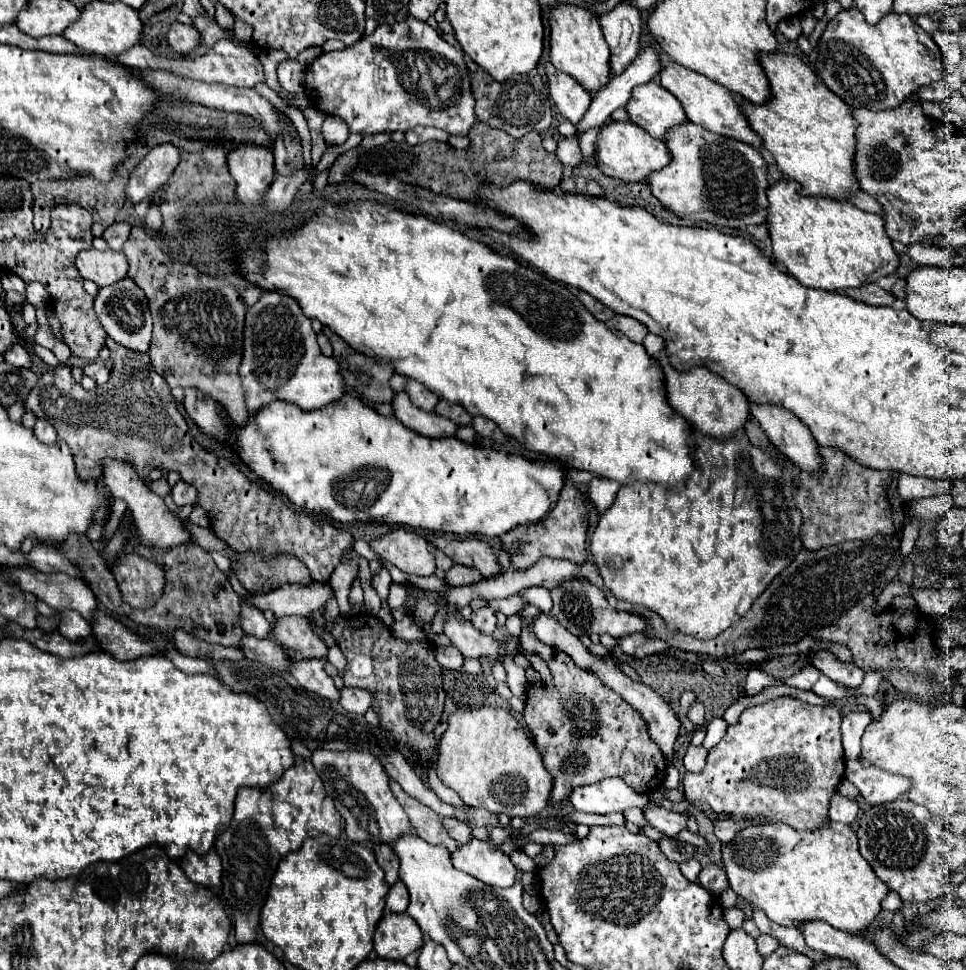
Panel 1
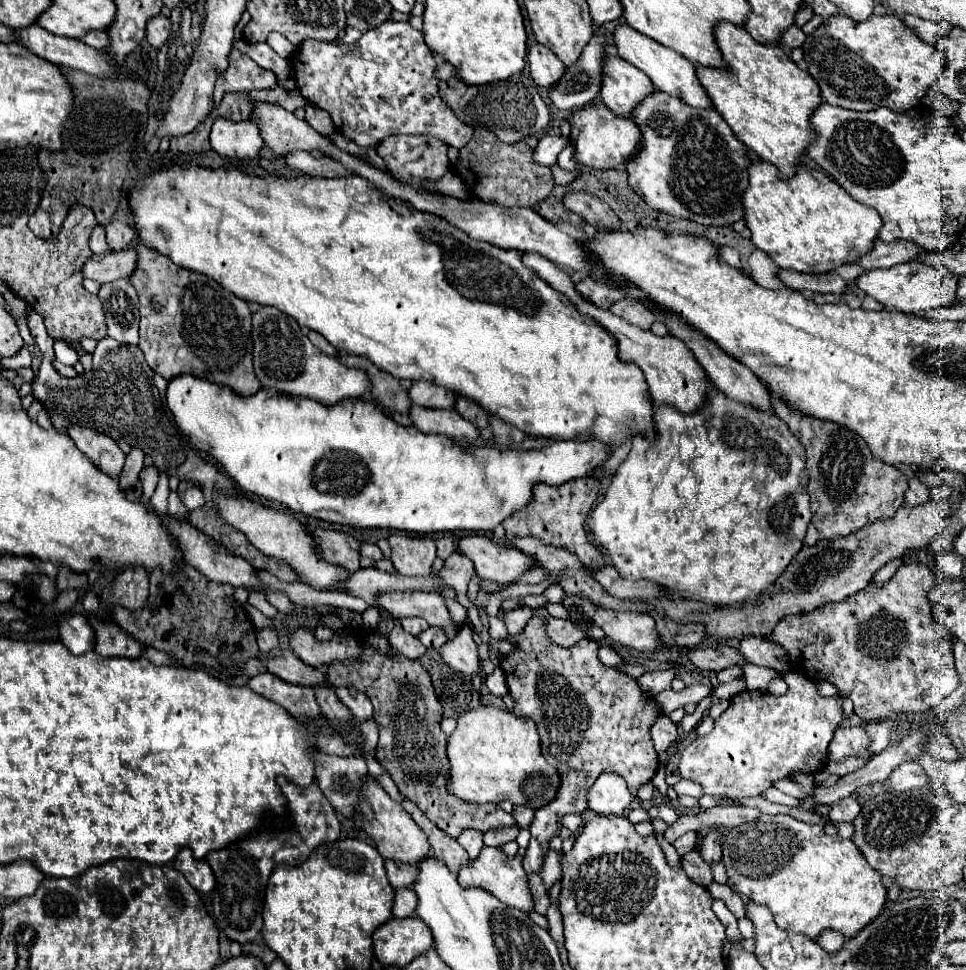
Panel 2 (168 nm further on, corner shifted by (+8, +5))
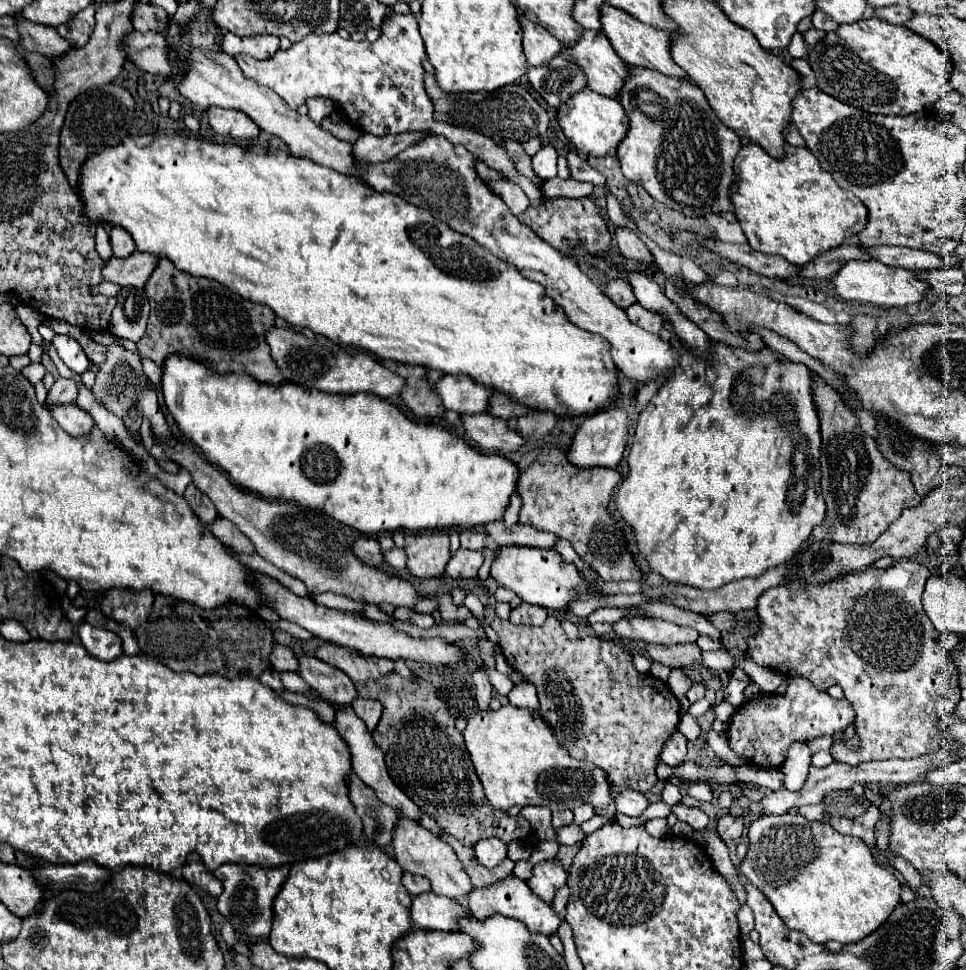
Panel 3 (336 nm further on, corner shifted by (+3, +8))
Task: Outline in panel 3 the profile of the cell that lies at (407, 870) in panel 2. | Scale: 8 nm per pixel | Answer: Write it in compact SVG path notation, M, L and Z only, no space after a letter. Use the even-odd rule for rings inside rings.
M404 873L402 875L402 883L408 889L410 895L418 895L418 893L426 893L430 889L430 881L426 877L418 877L418 875L410 875Z

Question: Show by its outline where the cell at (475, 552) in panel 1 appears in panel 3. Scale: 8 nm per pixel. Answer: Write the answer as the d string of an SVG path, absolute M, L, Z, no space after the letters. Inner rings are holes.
M518 545L498 547L490 575L496 579L500 587L514 591L526 603L542 605L556 611L566 611L568 603L574 599L576 593L600 591L598 583L588 583L576 569L576 565L564 561L564 557L554 549L546 551L546 549L532 549Z

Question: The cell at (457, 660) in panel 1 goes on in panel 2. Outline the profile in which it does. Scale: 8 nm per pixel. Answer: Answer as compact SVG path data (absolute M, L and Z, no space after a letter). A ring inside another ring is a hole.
M467 626L461 628L461 632L441 648L441 656L447 662L447 666L451 666L457 672L463 672L469 676L475 676L475 674L483 676L483 670L479 666L477 646Z

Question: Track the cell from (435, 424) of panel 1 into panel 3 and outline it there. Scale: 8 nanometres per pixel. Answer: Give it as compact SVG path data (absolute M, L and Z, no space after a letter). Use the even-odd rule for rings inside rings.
M486 413L462 415L462 425L468 435L478 447L482 449L496 449L496 451L514 451L518 449L524 439L506 427L506 421L494 419Z

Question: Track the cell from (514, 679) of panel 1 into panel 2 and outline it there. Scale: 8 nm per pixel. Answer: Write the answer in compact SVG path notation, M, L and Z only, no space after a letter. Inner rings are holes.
M491 618L491 626L489 626L489 634L495 640L505 640L507 638L507 628L505 622L501 618Z

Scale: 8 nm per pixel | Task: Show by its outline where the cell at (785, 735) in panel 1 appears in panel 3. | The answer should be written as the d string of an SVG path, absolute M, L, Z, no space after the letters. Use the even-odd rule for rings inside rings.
M792 677L788 679L788 691L784 695L760 693L756 699L742 703L726 725L726 741L734 753L748 759L756 767L776 769L784 765L792 743L806 743L816 737L840 733L852 721L854 709L846 703L846 699L836 701L826 691L814 687L808 679Z

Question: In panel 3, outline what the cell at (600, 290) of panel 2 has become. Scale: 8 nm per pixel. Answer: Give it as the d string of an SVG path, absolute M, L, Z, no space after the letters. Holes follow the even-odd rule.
M614 279L614 281L606 281L604 283L604 293L622 309L630 307L632 303L636 303L634 299L634 293L630 291L630 287L626 283L622 283L620 279Z

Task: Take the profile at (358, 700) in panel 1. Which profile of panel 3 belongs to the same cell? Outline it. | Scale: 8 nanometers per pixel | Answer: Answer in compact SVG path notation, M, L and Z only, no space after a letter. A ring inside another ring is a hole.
M356 697L352 701L352 709L356 711L356 715L366 723L366 727L370 731L374 731L374 727L378 725L380 721L380 715L382 715L382 703L374 701L374 699L360 699Z

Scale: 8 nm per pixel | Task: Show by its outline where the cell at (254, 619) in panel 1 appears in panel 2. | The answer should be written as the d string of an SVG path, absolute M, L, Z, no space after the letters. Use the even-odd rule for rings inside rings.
M263 628L263 630L257 630L257 644L259 644L259 650L263 654L271 652L273 648L279 646L279 638L277 638L277 632L271 630L271 628Z

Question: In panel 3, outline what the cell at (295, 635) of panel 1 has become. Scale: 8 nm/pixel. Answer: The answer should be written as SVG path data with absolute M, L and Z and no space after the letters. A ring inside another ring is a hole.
M322 643L316 649L316 657L344 671L354 683L366 683L370 679L380 679L382 675L394 671L394 659L362 655L354 649L340 647L334 643Z

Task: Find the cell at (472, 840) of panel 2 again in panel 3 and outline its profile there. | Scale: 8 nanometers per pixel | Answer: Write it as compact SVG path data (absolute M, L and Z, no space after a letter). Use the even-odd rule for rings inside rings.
M480 839L476 845L474 845L474 853L476 853L476 859L486 865L486 867L494 867L498 865L504 857L506 857L506 843L500 841L500 839Z

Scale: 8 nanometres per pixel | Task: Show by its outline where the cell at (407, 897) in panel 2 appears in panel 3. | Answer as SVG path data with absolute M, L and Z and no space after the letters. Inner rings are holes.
M432 891L416 895L410 907L414 927L418 929L438 929L438 931L456 931L454 915L466 915L466 909L452 901L450 897L440 897Z

